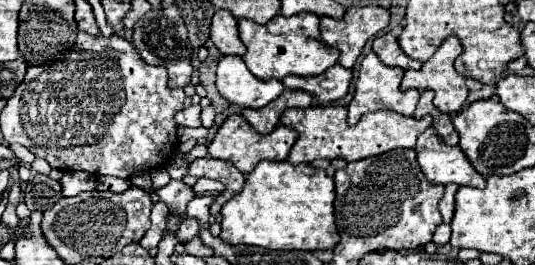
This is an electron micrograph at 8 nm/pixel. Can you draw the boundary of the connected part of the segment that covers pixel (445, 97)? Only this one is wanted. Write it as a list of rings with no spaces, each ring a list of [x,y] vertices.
[[[456,36],[446,38],[440,48],[434,52],[430,60],[422,64],[420,70],[406,70],[402,90],[434,90],[434,104],[446,112],[456,114],[468,96],[468,88],[464,86],[464,76],[454,70],[454,60],[462,54],[462,44]]]

